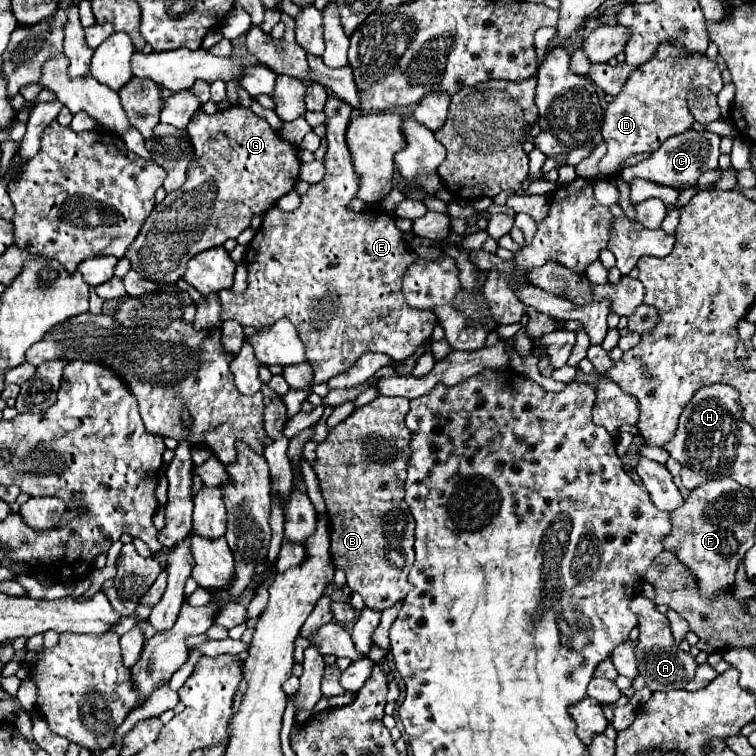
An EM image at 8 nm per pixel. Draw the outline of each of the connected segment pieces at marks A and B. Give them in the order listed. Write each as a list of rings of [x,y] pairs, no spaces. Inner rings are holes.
[[[636,595],[630,601],[630,609],[638,615],[638,645],[634,649],[636,661],[638,661],[638,671],[646,681],[646,687],[650,691],[668,691],[668,689],[682,689],[696,671],[696,661],[684,653],[676,641],[672,641],[672,631],[668,629],[668,619],[666,615],[656,611],[656,605],[652,599],[646,599],[642,595]]]
[[[376,397],[372,403],[356,409],[348,419],[338,423],[326,437],[326,441],[322,441],[316,449],[318,461],[314,465],[314,471],[332,523],[332,563],[336,569],[342,569],[346,573],[346,585],[354,593],[362,595],[366,607],[374,611],[384,611],[392,607],[412,591],[412,583],[406,577],[414,563],[414,517],[404,501],[406,463],[410,459],[410,433],[404,423],[408,403],[410,401],[404,401],[404,397]],[[372,447],[398,447],[400,455],[388,461],[374,461]]]

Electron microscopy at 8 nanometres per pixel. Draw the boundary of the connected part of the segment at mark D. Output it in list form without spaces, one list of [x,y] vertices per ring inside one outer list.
[[[668,41],[660,43],[654,57],[632,73],[622,93],[608,105],[604,113],[602,137],[608,143],[608,151],[598,163],[600,173],[604,177],[616,175],[620,173],[618,167],[626,157],[634,153],[652,153],[668,137],[688,131],[694,123],[694,117],[686,107],[688,91],[704,87],[712,93],[720,93],[722,85],[724,83],[716,61],[710,61],[704,53],[688,55],[684,53],[684,49]]]

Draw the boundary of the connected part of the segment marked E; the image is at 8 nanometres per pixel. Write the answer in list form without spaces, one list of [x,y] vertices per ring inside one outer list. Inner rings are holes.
[[[332,95],[326,101],[324,113],[328,141],[328,153],[324,157],[324,179],[316,185],[310,185],[298,209],[286,213],[278,207],[272,207],[268,213],[264,213],[262,227],[248,245],[244,259],[248,265],[248,289],[242,295],[232,293],[232,289],[220,291],[220,317],[224,321],[236,319],[240,325],[262,329],[264,325],[272,325],[278,319],[288,317],[296,325],[296,331],[306,347],[306,361],[314,371],[312,385],[326,383],[330,377],[348,371],[368,351],[384,353],[394,361],[404,361],[424,343],[424,339],[432,335],[438,323],[434,313],[408,309],[404,295],[400,293],[400,277],[404,275],[404,269],[416,261],[416,253],[402,241],[402,231],[396,229],[394,217],[384,211],[352,213],[346,209],[348,201],[354,199],[358,189],[358,177],[352,169],[350,153],[346,147],[346,127],[350,123],[352,107]]]

